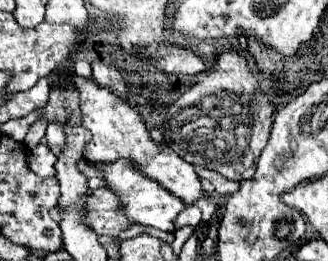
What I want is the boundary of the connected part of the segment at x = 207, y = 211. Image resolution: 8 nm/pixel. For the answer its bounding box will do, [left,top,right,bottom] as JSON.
[196,194,216,224]

